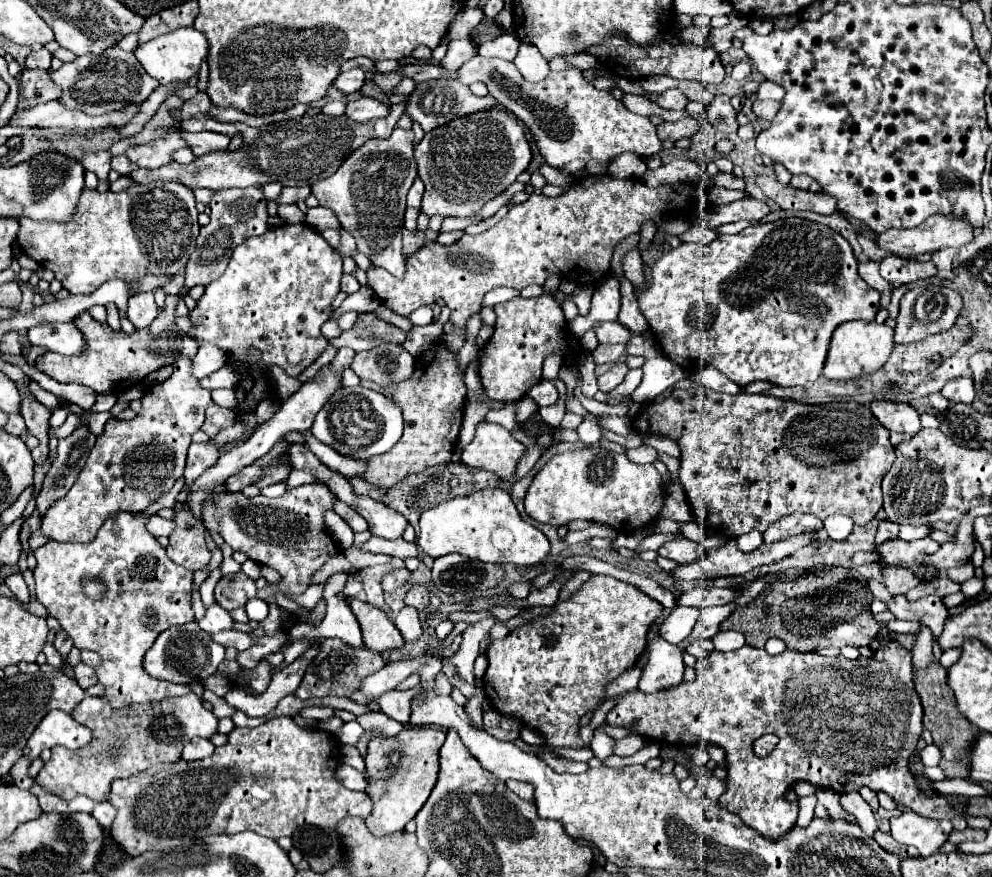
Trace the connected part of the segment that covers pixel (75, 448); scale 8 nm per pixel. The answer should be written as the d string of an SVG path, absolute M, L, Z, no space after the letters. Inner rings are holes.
M87 425L77 427L69 437L65 437L59 443L57 461L47 471L43 489L37 497L37 511L41 515L45 515L45 511L71 489L71 485L75 483L79 469L83 469L93 445L95 445L95 435L89 431Z

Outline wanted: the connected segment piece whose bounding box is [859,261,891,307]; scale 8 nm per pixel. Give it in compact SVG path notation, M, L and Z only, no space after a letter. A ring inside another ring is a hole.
M877 261L859 263L859 275L869 287L873 287L881 293L881 307L887 307L889 297L891 297L891 285L879 275L879 263Z

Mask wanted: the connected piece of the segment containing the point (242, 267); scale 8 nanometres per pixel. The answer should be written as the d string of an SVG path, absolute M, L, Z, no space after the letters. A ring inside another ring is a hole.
M281 225L277 229L269 229L259 237L251 237L249 241L243 241L241 245L235 247L231 261L225 269L225 273L209 283L205 287L203 297L197 301L197 307L189 313L193 321L193 335L199 341L213 341L223 351L227 353L227 367L235 369L241 377L243 383L235 389L237 391L237 423L231 429L223 429L213 441L217 445L225 445L229 441L239 439L241 429L243 429L243 419L255 411L257 403L263 399L263 395L269 389L269 367L271 365L281 365L287 375L299 377L307 365L311 365L321 351L327 347L327 339L321 335L321 325L329 319L331 311L329 305L337 297L339 281L343 275L343 265L341 265L341 255L321 237L319 231L315 231L311 225ZM253 345L261 351L263 355L263 369L253 367L247 363L247 353L245 347Z

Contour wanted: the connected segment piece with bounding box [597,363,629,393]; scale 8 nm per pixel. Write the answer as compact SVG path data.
M626 363L614 365L606 373L598 377L599 391L605 391L605 393L613 391L625 379L627 371L629 371L629 367L627 367Z

